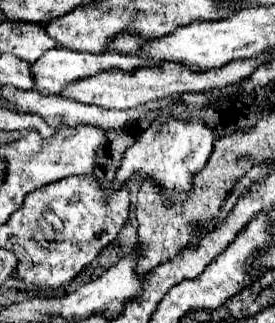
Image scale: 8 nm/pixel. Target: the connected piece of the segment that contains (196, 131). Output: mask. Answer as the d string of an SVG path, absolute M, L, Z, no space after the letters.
M156 118L124 154L124 160L114 178L114 188L120 188L124 182L130 182L136 174L142 174L160 184L168 198L184 200L192 184L192 174L202 170L212 154L212 142L214 132L202 120Z

